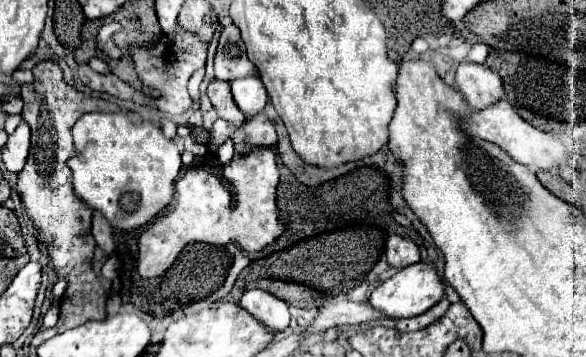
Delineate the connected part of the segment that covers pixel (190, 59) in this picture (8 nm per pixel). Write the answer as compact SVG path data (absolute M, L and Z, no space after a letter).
M178 28L178 40L176 42L162 36L162 40L154 48L134 50L132 60L136 64L136 70L138 70L142 84L146 84L148 88L152 88L160 94L160 98L152 100L152 104L156 104L160 110L164 110L172 116L180 116L190 108L192 100L188 94L188 78L192 76L194 70L198 70L206 64L206 48L202 46L198 36L188 34L186 30Z

